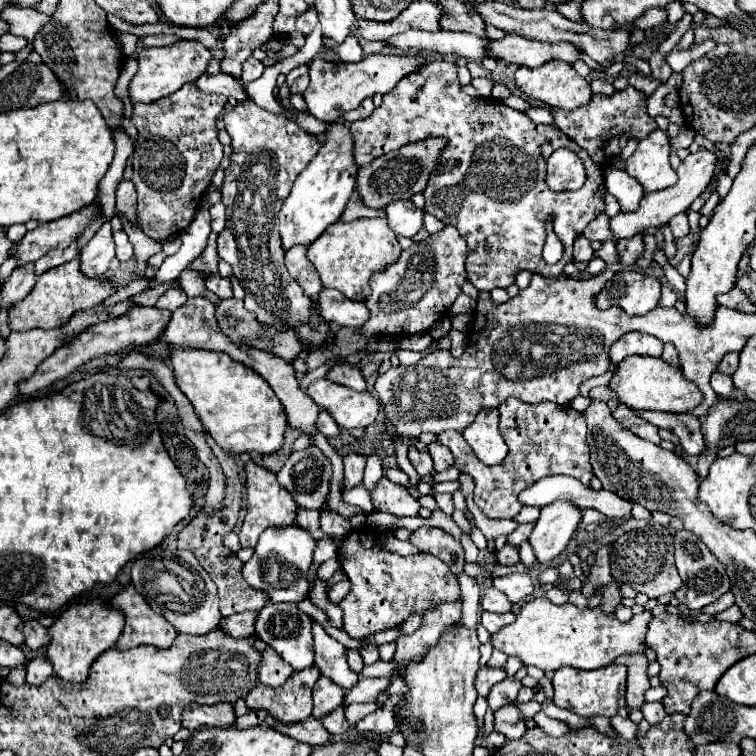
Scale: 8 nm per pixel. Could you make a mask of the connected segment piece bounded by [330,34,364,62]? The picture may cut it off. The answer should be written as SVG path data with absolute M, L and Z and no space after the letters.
M352 34L346 38L344 44L330 44L330 46L336 50L336 54L340 56L342 62L360 62L364 58L364 52L358 44L358 38Z

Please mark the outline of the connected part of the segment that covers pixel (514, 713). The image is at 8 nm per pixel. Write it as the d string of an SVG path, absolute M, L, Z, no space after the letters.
M506 704L494 712L494 732L504 734L508 740L518 740L526 732L518 708Z

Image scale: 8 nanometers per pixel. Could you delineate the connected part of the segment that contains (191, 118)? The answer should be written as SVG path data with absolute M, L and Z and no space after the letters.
M188 84L176 90L172 96L160 98L152 104L134 104L132 122L138 128L138 142L134 144L134 154L132 154L132 166L134 166L132 182L138 192L136 218L144 234L154 238L156 242L164 242L180 234L192 222L194 212L202 200L202 194L210 186L214 170L220 166L224 148L216 136L218 134L216 120L224 114L226 100L228 98L220 94L204 94L196 88L196 84Z

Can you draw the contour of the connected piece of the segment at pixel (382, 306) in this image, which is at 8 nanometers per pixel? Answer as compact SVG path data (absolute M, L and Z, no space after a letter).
M444 226L444 230L430 234L426 240L412 244L408 250L402 250L400 258L392 266L372 278L372 294L364 302L370 310L370 318L360 332L368 338L378 334L402 338L416 332L428 332L462 292L462 284L466 282L466 256L466 242L454 226Z

